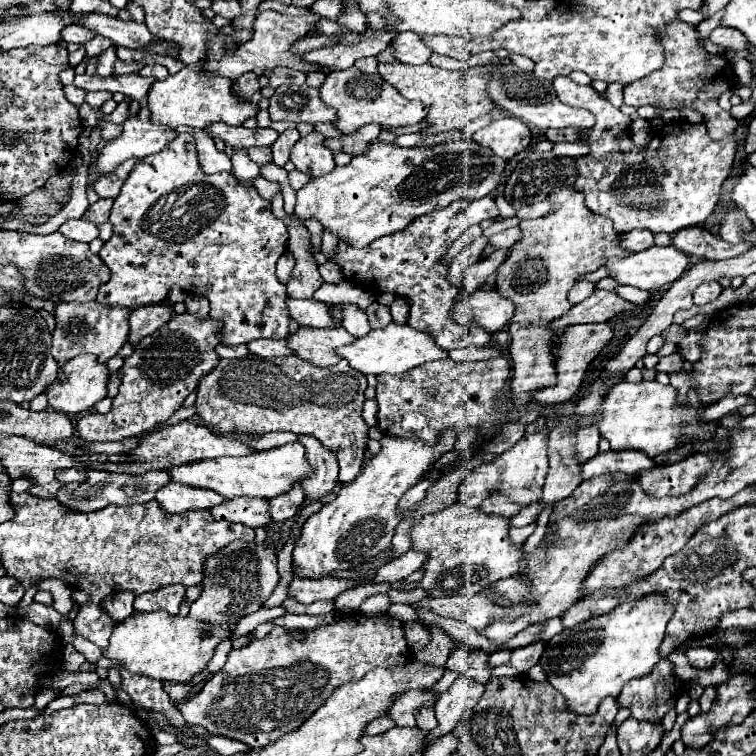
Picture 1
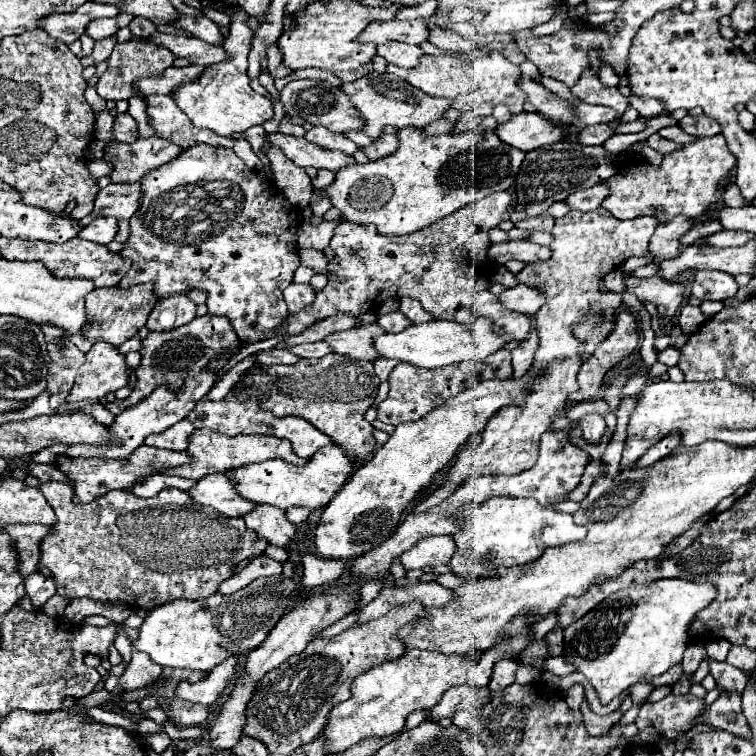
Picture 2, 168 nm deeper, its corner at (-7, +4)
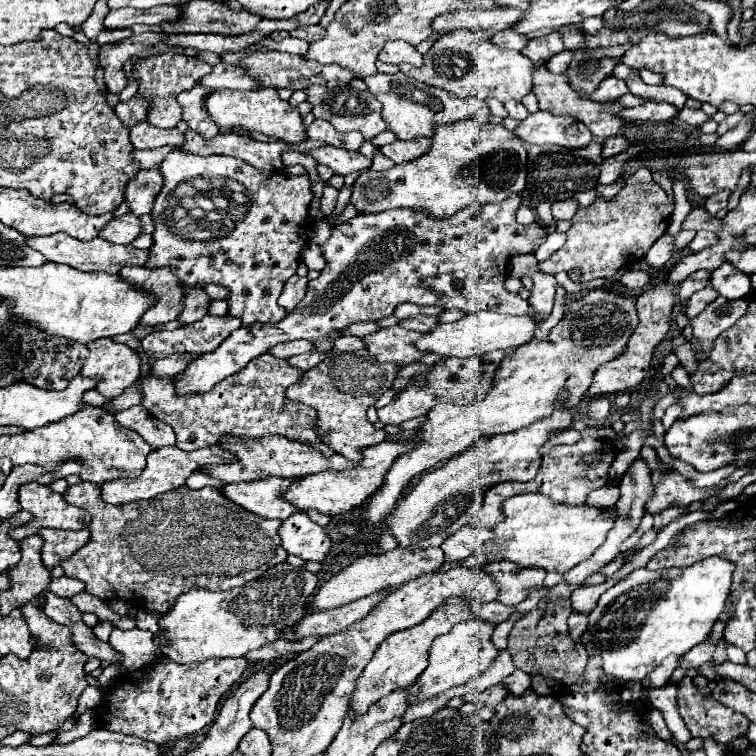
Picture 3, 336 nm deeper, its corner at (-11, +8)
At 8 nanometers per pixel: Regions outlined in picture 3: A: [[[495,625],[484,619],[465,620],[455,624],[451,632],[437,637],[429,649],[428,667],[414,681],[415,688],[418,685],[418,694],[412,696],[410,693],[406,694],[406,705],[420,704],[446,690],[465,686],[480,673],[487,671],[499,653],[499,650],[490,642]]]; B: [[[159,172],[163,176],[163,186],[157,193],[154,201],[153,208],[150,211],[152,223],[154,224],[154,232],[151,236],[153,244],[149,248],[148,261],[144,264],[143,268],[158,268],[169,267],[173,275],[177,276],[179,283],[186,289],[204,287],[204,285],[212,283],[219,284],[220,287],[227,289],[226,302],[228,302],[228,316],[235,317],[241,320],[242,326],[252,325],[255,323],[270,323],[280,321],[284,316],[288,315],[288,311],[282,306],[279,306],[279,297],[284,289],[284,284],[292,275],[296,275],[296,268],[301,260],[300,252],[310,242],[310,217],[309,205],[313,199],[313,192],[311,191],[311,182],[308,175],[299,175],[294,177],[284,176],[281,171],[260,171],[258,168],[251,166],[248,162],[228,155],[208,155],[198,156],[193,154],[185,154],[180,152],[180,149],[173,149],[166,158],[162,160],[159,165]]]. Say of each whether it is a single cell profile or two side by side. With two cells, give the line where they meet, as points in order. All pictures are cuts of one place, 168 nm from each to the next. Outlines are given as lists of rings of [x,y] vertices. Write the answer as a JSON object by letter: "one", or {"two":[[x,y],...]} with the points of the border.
{"A":"one","B":"one"}

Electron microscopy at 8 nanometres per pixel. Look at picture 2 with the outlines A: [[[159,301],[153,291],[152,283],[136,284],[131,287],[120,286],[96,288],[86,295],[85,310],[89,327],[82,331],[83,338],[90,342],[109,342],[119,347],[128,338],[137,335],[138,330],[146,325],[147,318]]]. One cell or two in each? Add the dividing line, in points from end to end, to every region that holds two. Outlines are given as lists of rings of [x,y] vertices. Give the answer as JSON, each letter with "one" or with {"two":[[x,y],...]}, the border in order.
{"A":"one"}

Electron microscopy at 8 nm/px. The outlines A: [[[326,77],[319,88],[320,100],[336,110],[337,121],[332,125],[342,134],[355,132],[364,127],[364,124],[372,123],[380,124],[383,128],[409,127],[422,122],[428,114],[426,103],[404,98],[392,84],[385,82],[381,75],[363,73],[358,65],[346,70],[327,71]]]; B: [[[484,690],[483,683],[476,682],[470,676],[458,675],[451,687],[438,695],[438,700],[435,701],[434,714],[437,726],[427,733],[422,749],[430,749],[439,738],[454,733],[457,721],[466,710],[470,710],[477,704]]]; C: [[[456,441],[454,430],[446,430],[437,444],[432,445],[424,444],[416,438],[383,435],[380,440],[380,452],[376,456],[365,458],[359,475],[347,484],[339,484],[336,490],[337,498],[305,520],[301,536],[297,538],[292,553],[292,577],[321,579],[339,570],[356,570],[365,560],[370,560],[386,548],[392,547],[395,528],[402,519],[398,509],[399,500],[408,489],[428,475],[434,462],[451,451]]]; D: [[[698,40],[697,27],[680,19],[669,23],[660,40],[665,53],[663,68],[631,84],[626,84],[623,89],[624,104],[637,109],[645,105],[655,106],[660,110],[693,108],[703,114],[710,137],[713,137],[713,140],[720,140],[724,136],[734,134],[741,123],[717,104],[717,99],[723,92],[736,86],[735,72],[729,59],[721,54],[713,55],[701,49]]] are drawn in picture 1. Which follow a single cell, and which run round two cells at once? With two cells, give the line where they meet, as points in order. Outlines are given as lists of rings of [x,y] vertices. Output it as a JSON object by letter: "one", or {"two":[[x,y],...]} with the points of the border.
{"A":"one","B":"one","C":"one","D":"one"}

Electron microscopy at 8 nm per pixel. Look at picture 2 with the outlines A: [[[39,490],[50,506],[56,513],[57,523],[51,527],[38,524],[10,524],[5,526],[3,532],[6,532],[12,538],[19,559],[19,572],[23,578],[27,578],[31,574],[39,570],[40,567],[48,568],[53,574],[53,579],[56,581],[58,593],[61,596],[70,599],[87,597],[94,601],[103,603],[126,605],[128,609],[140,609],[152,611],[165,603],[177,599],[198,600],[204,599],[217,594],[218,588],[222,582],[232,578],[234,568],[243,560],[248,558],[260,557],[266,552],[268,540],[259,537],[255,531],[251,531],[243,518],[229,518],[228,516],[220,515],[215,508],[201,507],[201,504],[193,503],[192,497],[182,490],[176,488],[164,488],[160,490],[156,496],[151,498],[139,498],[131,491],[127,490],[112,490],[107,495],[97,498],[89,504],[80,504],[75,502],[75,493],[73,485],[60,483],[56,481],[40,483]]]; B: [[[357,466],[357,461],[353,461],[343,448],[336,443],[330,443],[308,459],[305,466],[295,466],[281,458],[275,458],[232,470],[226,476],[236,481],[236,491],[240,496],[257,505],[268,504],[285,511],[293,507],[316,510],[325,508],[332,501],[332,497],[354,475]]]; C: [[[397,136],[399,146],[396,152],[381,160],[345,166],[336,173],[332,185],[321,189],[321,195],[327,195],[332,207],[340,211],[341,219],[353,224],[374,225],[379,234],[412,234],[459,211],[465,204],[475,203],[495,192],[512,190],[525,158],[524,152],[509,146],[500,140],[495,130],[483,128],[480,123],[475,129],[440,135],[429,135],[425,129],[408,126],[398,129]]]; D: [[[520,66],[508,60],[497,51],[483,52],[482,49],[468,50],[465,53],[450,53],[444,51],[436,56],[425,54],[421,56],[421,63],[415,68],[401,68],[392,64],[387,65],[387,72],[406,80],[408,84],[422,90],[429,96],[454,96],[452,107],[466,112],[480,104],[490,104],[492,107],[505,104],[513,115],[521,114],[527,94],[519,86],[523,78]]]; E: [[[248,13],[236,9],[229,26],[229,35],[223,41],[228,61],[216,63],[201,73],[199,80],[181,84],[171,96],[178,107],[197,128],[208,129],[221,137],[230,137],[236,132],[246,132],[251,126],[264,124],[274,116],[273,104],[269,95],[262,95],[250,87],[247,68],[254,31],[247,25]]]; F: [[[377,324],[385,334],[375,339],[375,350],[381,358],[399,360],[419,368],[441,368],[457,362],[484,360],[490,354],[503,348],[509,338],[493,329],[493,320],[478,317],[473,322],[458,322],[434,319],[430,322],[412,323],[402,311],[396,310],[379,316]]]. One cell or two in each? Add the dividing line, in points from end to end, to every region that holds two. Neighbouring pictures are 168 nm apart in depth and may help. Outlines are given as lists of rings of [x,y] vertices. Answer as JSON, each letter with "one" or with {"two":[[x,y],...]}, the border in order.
{"A":{"two":[[51,527],[50,531],[40,541],[39,567]]},"B":"one","C":"one","D":"one","E":"one","F":{"two":[[412,323],[396,333],[385,333]]}}

